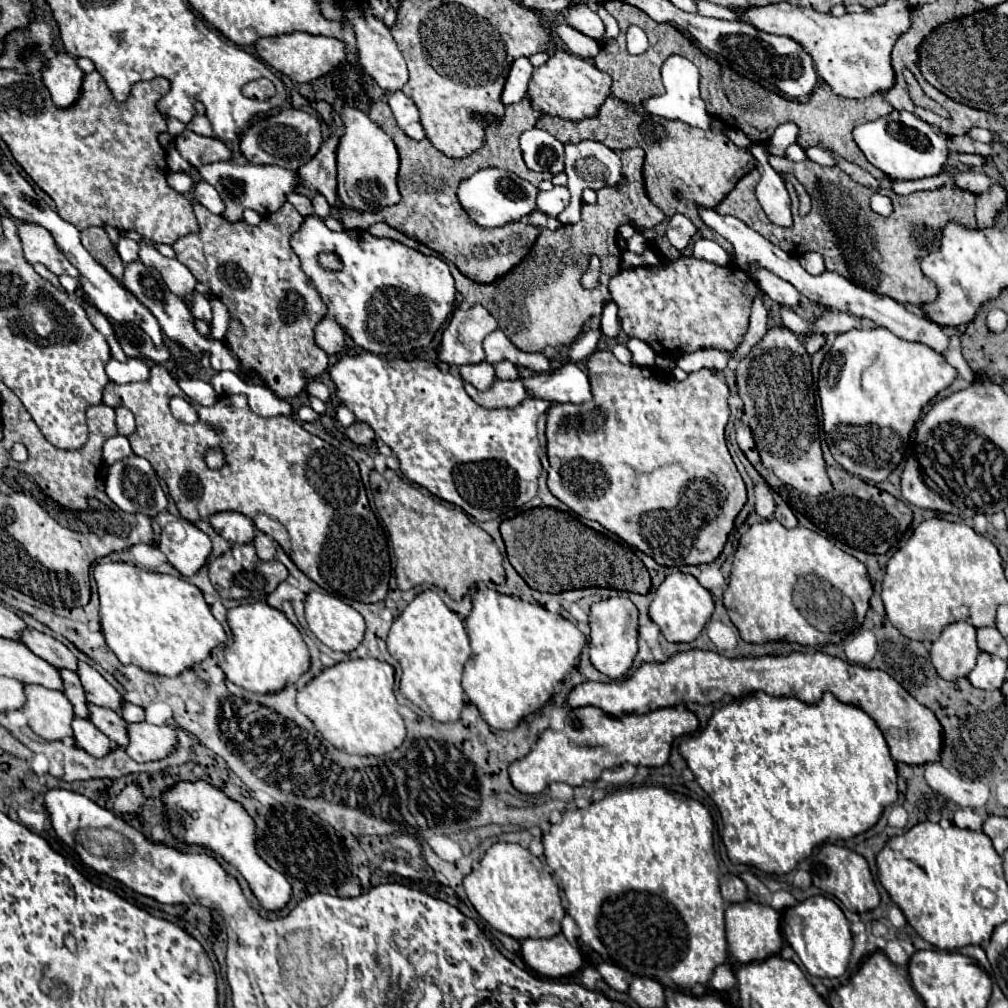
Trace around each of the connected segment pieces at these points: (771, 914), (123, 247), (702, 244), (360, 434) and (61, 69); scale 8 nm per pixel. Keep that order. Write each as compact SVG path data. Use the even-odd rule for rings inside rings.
M744 901L744 903L732 903L726 909L726 939L730 953L740 963L750 961L762 961L770 955L780 953L782 949L782 933L780 933L780 913L772 909L770 905Z
M120 239L118 245L116 245L116 249L118 249L118 255L120 255L120 259L122 259L124 263L132 263L132 261L138 259L138 251L140 251L140 247L138 247L136 241Z
M698 239L696 241L694 257L710 261L710 263L716 263L716 265L728 265L730 263L730 255L718 243L714 243L710 239L702 239L702 241Z
M356 421L346 429L346 435L356 443L356 445L368 445L374 441L374 431L368 427L368 423Z
M60 53L42 67L42 81L58 107L70 107L76 101L76 95L80 95L82 71L74 57Z

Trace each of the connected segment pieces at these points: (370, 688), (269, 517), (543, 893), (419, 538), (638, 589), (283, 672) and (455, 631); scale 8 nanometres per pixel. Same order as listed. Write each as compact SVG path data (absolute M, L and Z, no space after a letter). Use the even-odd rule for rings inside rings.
M348 659L324 669L304 689L300 689L296 695L296 705L336 749L350 755L386 755L398 749L406 737L406 727L398 713L400 705L394 697L394 686L395 670L386 661Z
M154 365L150 371L150 379L144 383L118 385L110 381L104 389L102 403L112 409L126 407L134 413L136 431L130 435L132 451L138 457L150 461L156 475L166 481L168 493L184 519L200 521L220 511L238 511L252 519L256 529L272 537L296 563L296 567L300 567L304 575L308 575L316 585L320 585L328 593L338 593L342 597L356 599L362 603L384 601L390 579L390 553L386 533L378 525L378 519L368 505L366 489L362 485L358 465L352 457L338 451L320 437L308 433L298 421L290 417L256 415L254 411L250 411L246 395L224 395L218 399L214 407L202 407L180 389L178 381L174 381L162 365ZM174 395L186 399L196 409L200 419L198 423L186 425L172 417L168 403ZM212 425L218 425L222 433L216 435L210 429ZM214 447L222 449L224 453L224 465L220 469L210 469L204 461L206 451Z
M494 843L484 853L480 867L464 879L464 889L482 919L518 941L546 939L560 933L560 921L564 917L560 889L542 861L522 845Z
M386 469L382 475L372 471L370 489L378 515L392 541L392 551L396 555L396 583L402 591L432 583L444 589L454 601L460 601L478 581L492 581L496 585L506 581L502 555L496 543L464 511L444 505L432 495L424 495L392 469Z
M554 507L528 509L506 519L500 533L512 567L536 591L562 593L580 587L612 587L642 595L650 591L648 569L630 547L596 533L566 511Z
M258 601L254 605L238 605L228 611L232 645L218 651L218 665L234 685L254 693L276 693L290 681L298 681L310 667L310 653L298 629L284 613Z
M422 591L394 619L386 639L388 653L400 663L400 693L418 705L434 721L456 721L464 707L464 689L460 685L466 661L472 655L462 619L450 611L436 591Z

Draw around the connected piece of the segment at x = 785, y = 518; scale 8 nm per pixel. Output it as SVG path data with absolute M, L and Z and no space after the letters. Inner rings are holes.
M780 503L780 505L776 507L774 517L776 517L776 521L780 521L780 523L782 523L784 527L788 527L788 529L792 529L792 527L796 527L796 525L798 525L796 515L792 513L792 509L790 509L786 503Z

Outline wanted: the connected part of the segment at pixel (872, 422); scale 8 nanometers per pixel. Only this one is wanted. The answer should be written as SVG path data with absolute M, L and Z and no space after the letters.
M884 327L838 335L822 361L818 377L822 429L836 463L866 483L886 481L902 461L920 409L957 375L956 369L934 349L900 339Z

